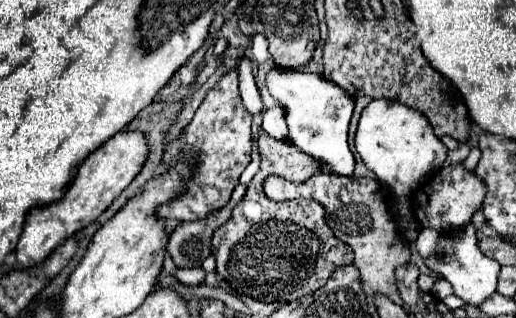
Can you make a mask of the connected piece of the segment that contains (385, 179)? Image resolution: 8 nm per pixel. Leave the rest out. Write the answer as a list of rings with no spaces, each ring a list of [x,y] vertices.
[[[374,99],[362,111],[354,143],[364,165],[394,195],[414,193],[422,185],[426,175],[442,167],[448,153],[448,149],[434,135],[434,129],[420,111],[414,111],[412,107],[386,99]]]

